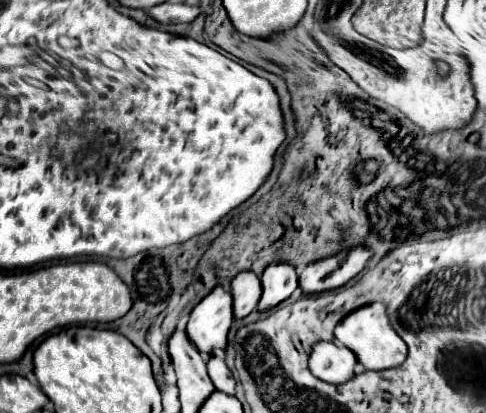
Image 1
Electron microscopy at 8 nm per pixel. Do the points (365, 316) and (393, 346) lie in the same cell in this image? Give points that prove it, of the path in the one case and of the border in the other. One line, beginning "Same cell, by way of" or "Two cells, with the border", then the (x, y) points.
Same cell, by way of (378, 334)

